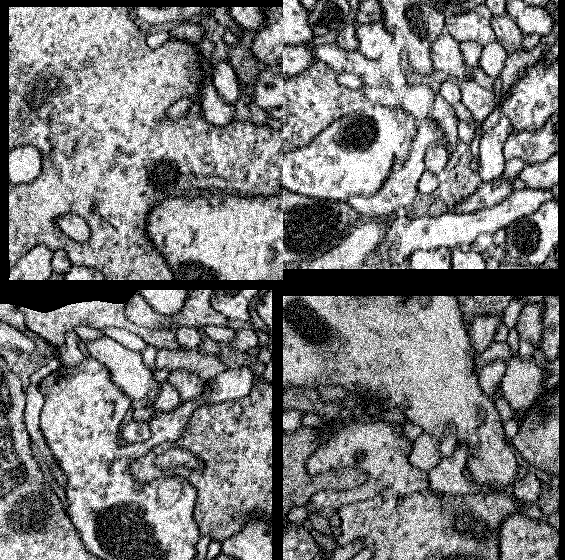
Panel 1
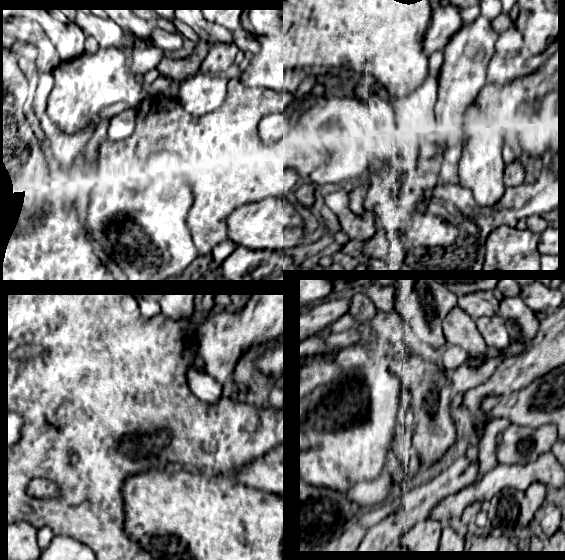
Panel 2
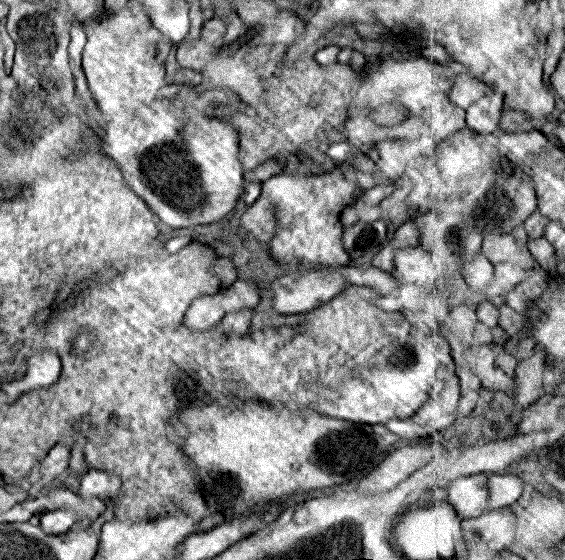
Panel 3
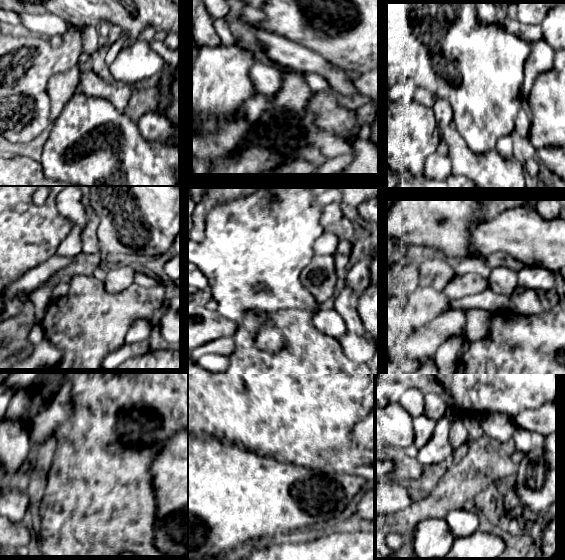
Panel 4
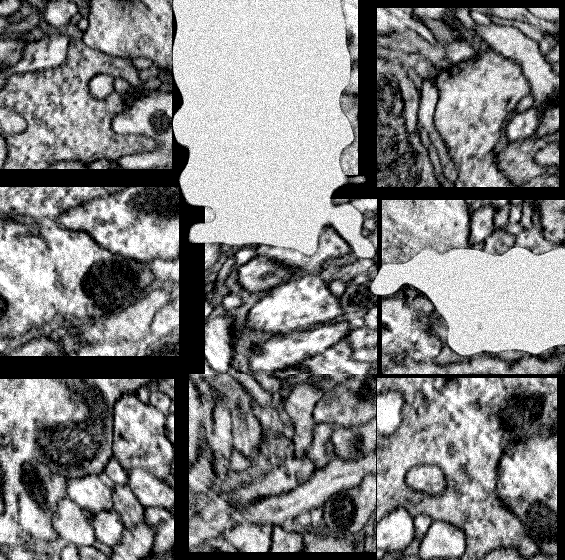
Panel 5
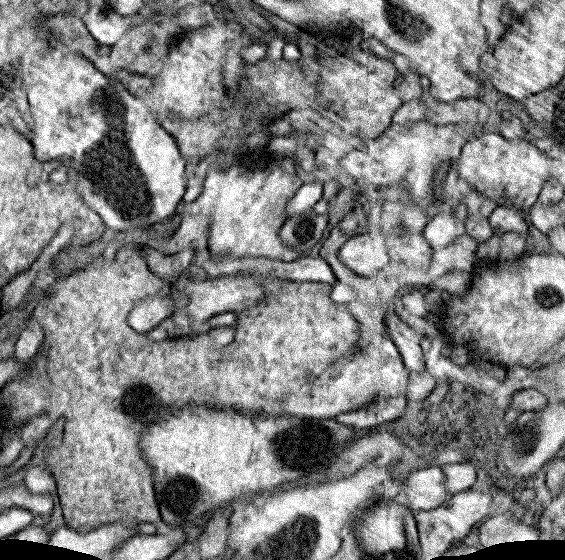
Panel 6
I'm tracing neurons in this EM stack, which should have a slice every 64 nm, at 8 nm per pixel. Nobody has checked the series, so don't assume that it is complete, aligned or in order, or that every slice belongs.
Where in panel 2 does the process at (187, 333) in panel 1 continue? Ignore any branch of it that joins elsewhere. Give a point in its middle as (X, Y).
(164, 40)

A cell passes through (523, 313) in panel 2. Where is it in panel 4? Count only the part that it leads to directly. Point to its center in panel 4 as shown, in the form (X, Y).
(502, 281)

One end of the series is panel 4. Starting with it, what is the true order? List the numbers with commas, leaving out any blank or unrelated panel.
4, 6, 3, 1, 5, 2

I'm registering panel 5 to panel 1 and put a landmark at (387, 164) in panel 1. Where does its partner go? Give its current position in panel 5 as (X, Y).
(198, 436)

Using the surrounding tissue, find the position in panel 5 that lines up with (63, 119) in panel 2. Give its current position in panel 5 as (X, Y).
(453, 127)

